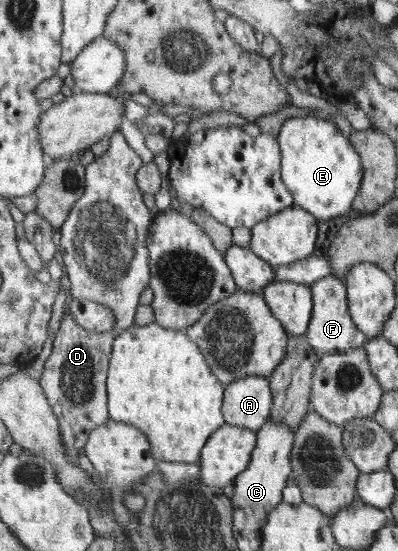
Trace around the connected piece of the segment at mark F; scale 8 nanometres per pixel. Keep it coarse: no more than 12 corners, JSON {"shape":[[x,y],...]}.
{"shape":[[345,281],[311,284],[314,315],[305,334],[328,356],[364,347]]}

